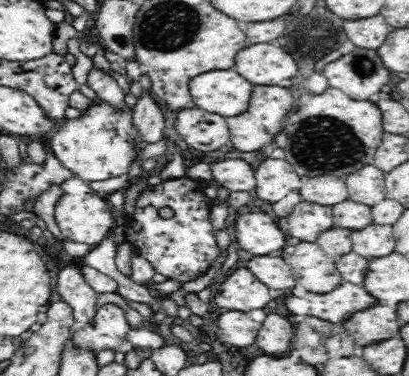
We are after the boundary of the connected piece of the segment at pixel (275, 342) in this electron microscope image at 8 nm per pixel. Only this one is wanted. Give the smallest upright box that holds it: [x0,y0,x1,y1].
[254,315,294,355]

